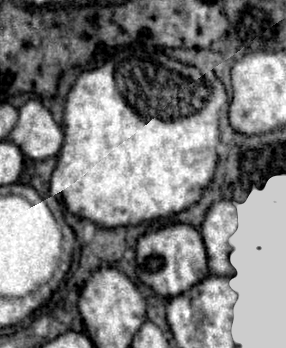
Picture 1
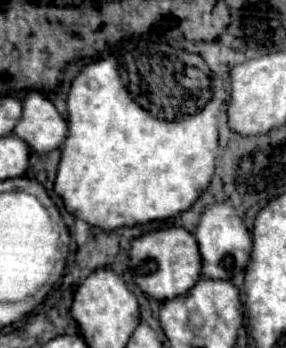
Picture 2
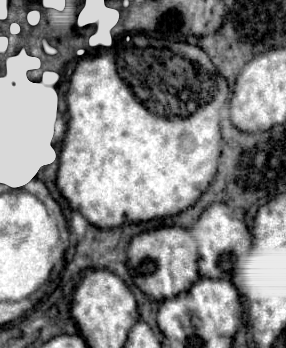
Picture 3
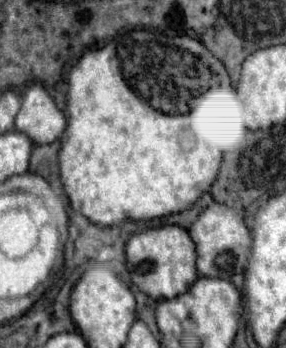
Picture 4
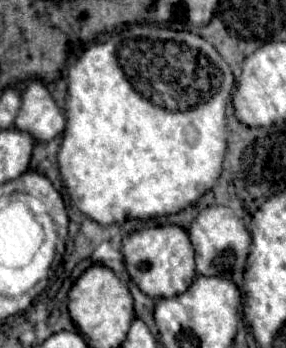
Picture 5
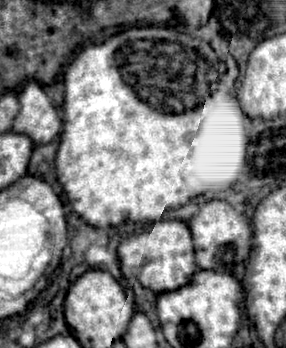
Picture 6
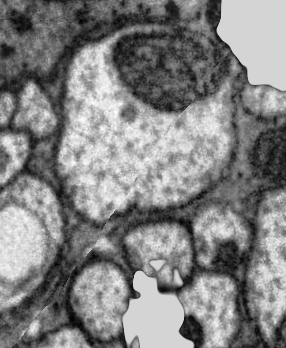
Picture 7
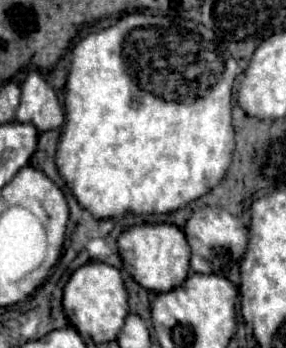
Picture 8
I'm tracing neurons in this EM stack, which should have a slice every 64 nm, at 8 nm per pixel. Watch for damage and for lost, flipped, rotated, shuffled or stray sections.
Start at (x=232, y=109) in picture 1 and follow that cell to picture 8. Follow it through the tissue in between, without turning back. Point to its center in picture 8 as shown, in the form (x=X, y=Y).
(x=275, y=83)

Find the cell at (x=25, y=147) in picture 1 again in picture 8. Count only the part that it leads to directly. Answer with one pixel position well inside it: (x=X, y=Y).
(x=40, y=105)

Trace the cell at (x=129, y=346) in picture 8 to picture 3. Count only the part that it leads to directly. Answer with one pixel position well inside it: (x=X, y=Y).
(x=143, y=346)

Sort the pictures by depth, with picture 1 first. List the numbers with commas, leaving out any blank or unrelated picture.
1, 2, 3, 4, 5, 6, 7, 8

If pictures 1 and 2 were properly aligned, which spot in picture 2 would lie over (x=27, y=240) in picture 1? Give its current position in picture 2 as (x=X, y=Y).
(x=23, y=244)

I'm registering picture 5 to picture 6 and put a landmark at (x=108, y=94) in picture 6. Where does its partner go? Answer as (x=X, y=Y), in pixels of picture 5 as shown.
(x=111, y=89)

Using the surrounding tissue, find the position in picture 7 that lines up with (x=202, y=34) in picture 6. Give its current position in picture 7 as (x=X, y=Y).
(x=201, y=33)

